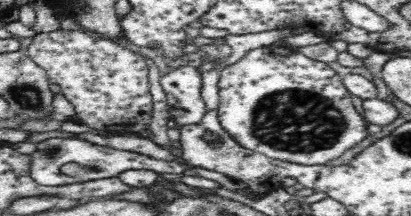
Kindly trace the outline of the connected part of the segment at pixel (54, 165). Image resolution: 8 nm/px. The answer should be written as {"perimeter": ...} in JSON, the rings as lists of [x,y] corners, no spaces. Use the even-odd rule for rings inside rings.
{"perimeter":[[[60,135],[49,137],[45,141],[33,141],[33,145],[35,145],[35,151],[27,155],[29,158],[29,175],[42,186],[64,186],[65,184],[117,177],[119,173],[129,171],[129,169],[150,169],[157,173],[183,173],[187,168],[187,164],[157,160],[141,153],[119,151],[111,147],[94,145],[77,138],[61,137]],[[67,163],[81,165],[85,169],[85,173],[77,173],[75,177],[62,173],[61,167]]]}

